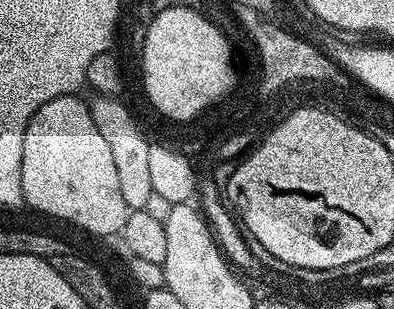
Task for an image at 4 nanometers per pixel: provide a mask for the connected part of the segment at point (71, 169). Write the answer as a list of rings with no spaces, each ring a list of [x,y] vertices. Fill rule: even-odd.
[[[74,94],[58,96],[34,112],[22,140],[24,204],[95,235],[120,234],[131,210],[122,198],[117,167],[93,122],[90,106]]]

